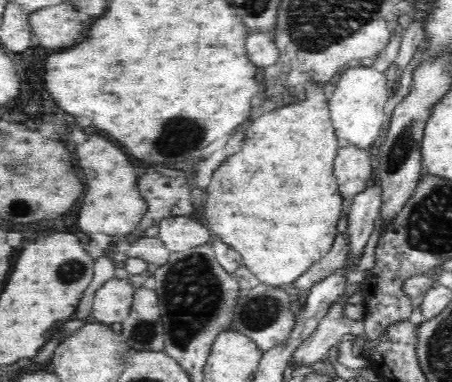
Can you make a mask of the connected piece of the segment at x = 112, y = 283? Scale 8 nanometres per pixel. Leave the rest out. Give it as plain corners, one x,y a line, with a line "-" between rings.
114,277
106,281
100,289
95,291
93,304
91,307
90,317
96,319
97,322
103,324
121,323
121,321
129,315
129,309
132,301
132,292
138,280
129,278
128,280
121,280

